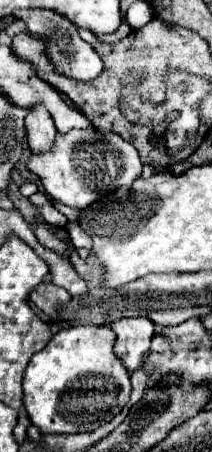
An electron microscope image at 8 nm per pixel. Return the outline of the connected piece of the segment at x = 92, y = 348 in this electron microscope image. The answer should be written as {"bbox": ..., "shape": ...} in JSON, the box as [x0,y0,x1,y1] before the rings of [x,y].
{"bbox":[23,326,129,434],"shape":[[[85,326],[59,330],[43,352],[37,352],[23,378],[23,406],[31,422],[43,434],[77,434],[97,430],[129,402],[129,372],[115,358],[115,332],[109,326]]]}

